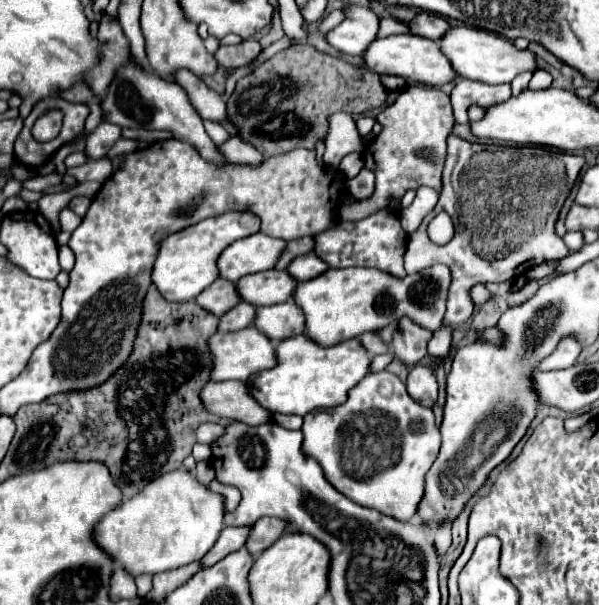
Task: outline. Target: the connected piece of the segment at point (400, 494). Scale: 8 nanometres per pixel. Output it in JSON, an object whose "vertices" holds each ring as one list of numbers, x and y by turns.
{"vertices":[[380,371,366,375,348,391,348,401,336,409,310,411,302,425,302,453,320,463,326,479,348,499,358,505,376,509,400,521,410,521,424,497,424,477,432,467,440,449,440,431,434,423,434,413,418,405,406,391,406,385,394,373]]}

